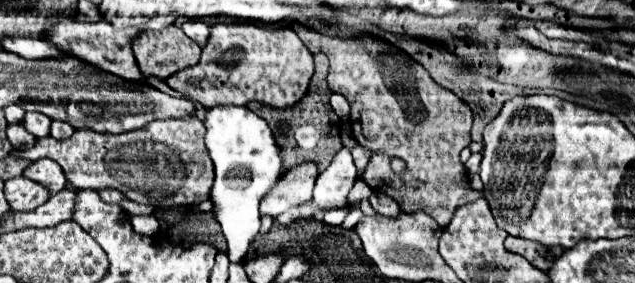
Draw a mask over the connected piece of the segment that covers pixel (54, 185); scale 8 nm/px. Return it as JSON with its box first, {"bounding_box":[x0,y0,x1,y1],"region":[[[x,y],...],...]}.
{"bounding_box":[23,158,67,194],"region":[[[41,158],[33,164],[29,164],[29,168],[25,168],[23,176],[31,178],[31,180],[37,180],[51,194],[57,194],[59,190],[63,190],[67,186],[67,178],[65,178],[61,166],[53,160],[47,160],[47,158]]]}

